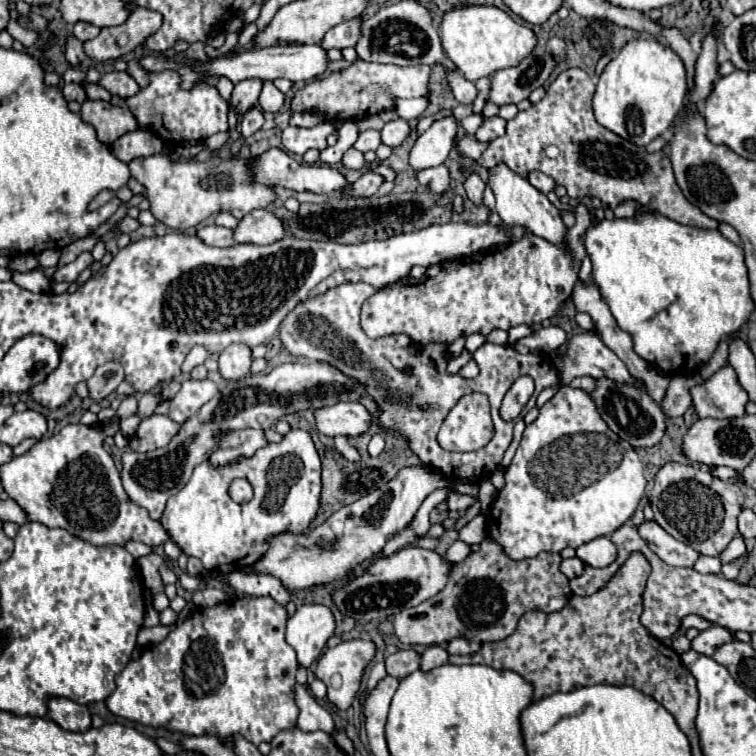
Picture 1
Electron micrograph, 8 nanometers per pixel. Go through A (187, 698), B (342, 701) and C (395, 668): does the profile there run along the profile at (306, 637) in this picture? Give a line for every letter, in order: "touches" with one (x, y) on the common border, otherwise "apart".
A: touches (288, 642)
B: touches (320, 655)
C: apart

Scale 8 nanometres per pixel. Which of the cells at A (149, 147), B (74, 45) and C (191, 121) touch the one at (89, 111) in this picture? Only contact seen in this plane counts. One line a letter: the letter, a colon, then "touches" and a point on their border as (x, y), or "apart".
A: touches (123, 134)
B: apart
C: touches (132, 115)

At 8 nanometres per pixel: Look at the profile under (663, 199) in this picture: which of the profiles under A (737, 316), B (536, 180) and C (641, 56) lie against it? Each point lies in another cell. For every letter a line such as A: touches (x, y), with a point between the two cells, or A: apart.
A: touches (681, 222)
B: touches (544, 174)
C: touches (605, 126)

